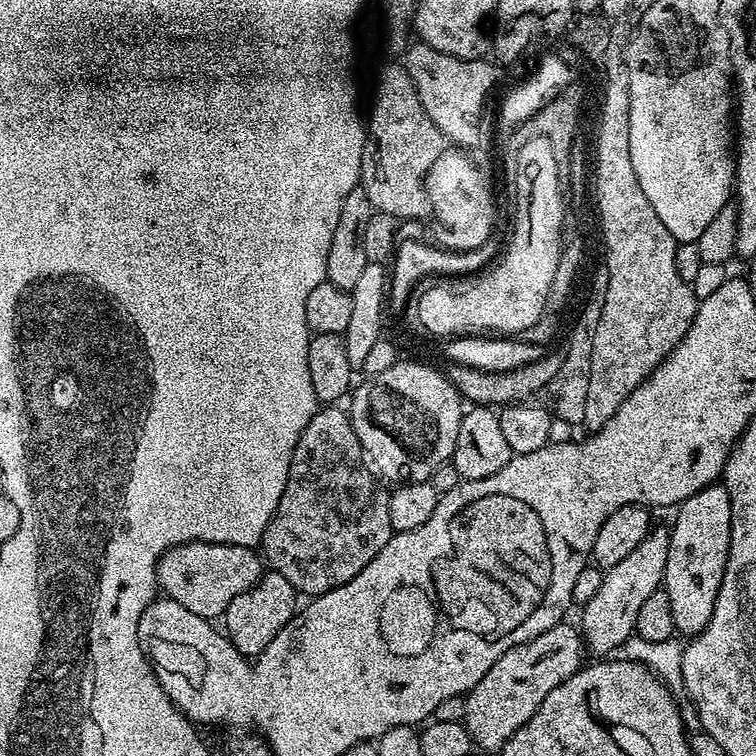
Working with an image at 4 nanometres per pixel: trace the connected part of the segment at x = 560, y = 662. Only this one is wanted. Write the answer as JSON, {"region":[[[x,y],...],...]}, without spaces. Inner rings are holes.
{"region":[[[567,622],[555,624],[538,638],[514,646],[486,670],[486,674],[464,696],[463,726],[477,749],[499,753],[513,734],[542,706],[546,694],[566,678],[579,672],[586,645],[577,629]]]}

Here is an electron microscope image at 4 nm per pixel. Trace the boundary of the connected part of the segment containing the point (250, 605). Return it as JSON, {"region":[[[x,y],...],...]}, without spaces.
{"region":[[[271,570],[265,571],[253,588],[238,594],[238,598],[234,598],[234,602],[230,602],[230,606],[224,611],[222,624],[225,624],[223,627],[226,635],[240,651],[240,655],[255,658],[262,650],[266,650],[266,646],[270,646],[275,636],[297,615],[296,599],[296,588],[290,586],[290,582],[282,578],[282,574]]]}

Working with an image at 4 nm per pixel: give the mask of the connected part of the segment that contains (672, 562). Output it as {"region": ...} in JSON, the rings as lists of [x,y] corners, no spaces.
{"region":[[[723,483],[711,484],[681,502],[677,512],[668,533],[662,591],[670,598],[677,633],[691,638],[705,628],[714,614],[714,602],[722,586],[730,554],[730,494]]]}

